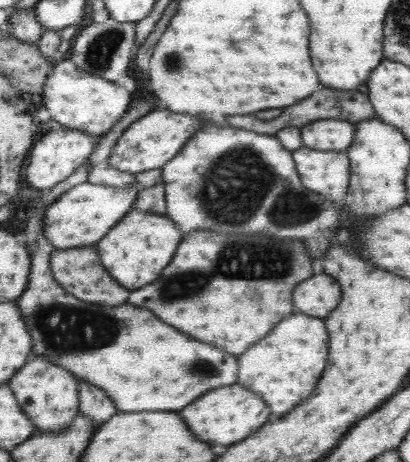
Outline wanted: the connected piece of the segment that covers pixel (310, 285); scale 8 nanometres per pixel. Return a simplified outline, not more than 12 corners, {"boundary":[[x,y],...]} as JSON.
{"boundary":[[313,275],[293,289],[296,313],[321,319],[337,303],[329,275]]}

